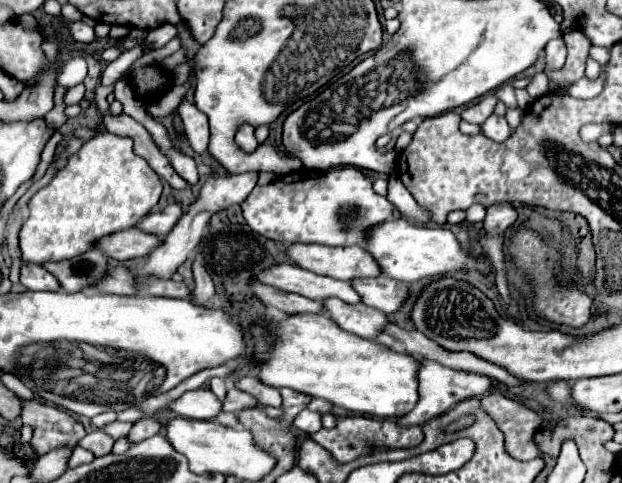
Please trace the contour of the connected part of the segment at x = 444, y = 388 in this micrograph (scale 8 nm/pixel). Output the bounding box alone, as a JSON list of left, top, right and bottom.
[397,359,491,425]

